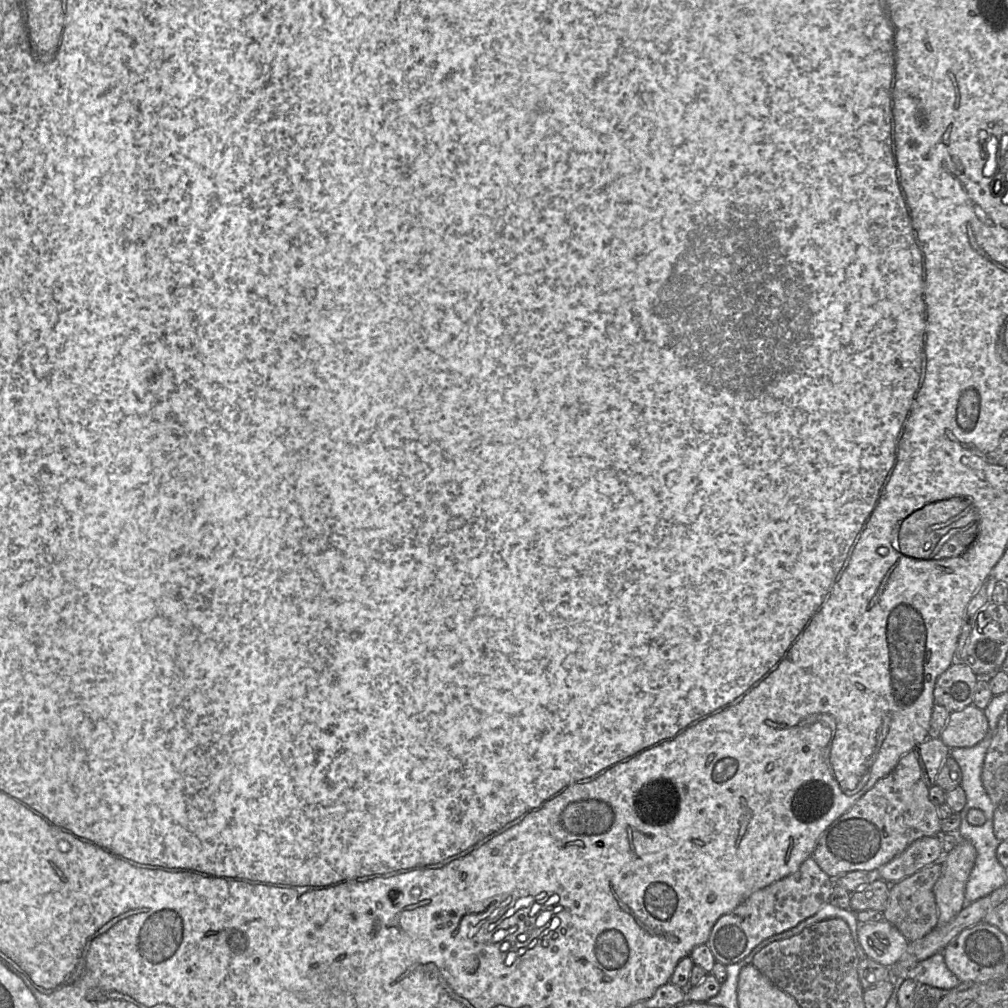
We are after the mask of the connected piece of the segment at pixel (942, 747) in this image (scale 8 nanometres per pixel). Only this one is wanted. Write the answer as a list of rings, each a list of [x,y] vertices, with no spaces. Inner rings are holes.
[[[927,738],[914,750],[917,753],[924,783],[928,788],[936,785],[938,773],[946,758],[950,756],[951,749],[940,738]]]

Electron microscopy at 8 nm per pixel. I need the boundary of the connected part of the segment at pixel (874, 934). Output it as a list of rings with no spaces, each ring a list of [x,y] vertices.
[[[890,922],[860,923],[858,937],[866,955],[890,968],[906,952],[909,941]]]

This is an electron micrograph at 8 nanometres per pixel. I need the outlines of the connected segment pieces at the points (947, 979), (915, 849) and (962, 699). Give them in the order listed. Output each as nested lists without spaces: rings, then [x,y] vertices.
[[[936,953],[918,963],[912,970],[918,984],[927,984],[941,989],[952,989],[962,982],[948,969],[942,953]]]
[[[941,835],[926,836],[914,841],[903,852],[876,871],[876,877],[894,884],[943,857]]]
[[[955,661],[935,684],[935,704],[946,708],[950,713],[963,710],[973,704],[978,676],[961,661]]]

